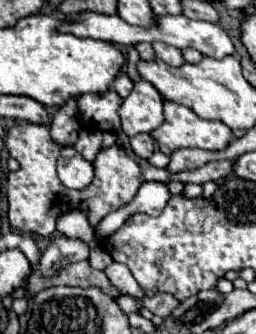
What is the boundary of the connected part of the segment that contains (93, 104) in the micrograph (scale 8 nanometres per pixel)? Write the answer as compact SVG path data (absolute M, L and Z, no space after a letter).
M110 89L106 93L86 93L78 97L78 107L82 113L82 121L88 129L100 129L116 133L120 131L120 117L118 107L122 103L122 97Z

